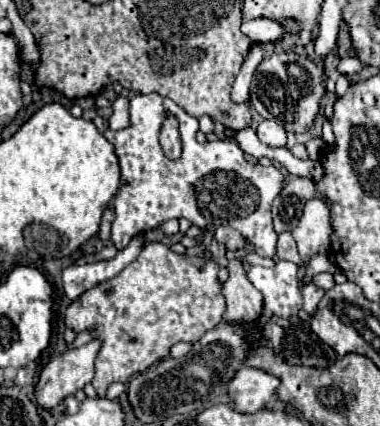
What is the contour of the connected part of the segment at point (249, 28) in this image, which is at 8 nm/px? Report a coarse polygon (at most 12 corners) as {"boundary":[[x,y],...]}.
{"boundary":[[245,20],[241,32],[253,42],[275,42],[292,30],[271,20]]}

